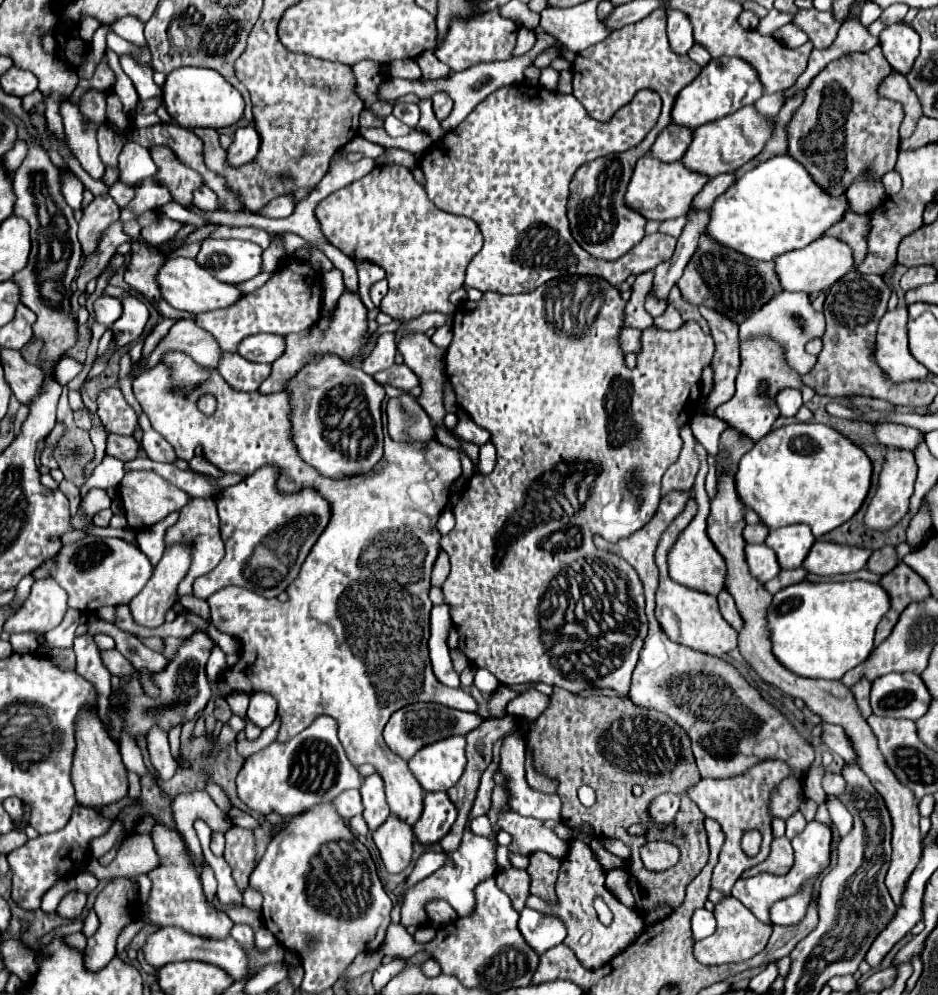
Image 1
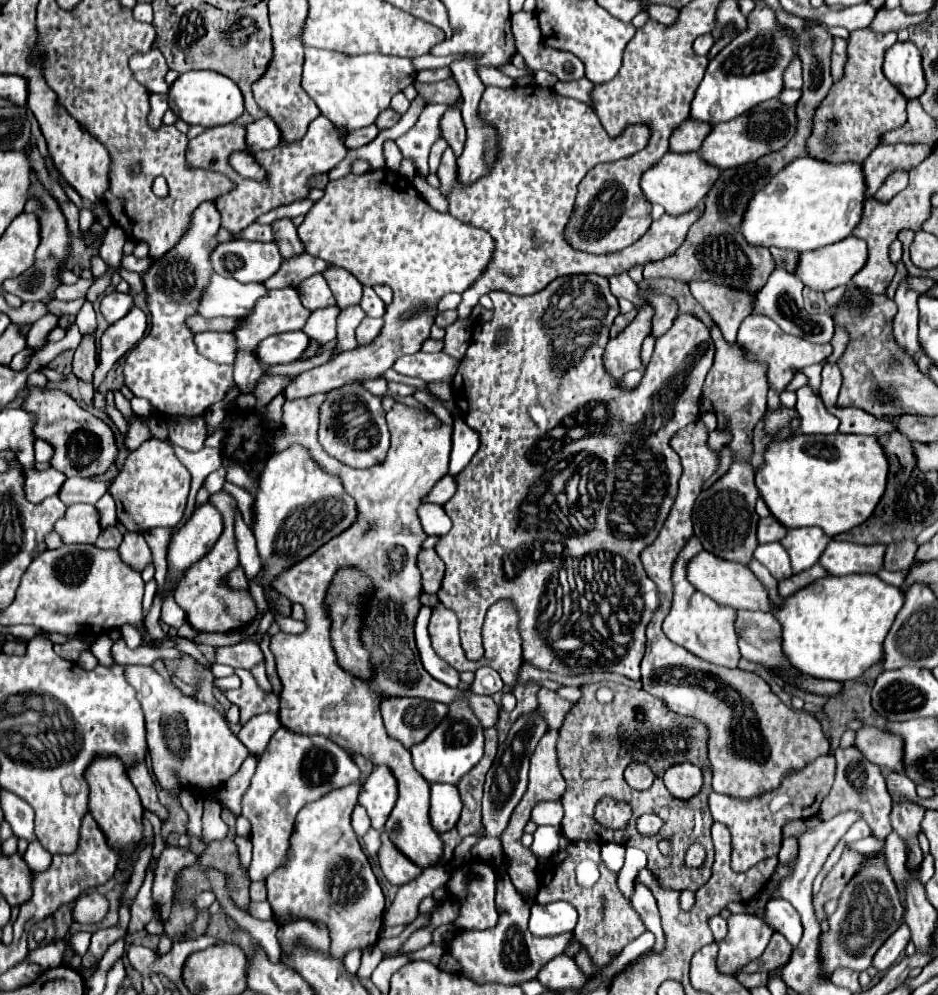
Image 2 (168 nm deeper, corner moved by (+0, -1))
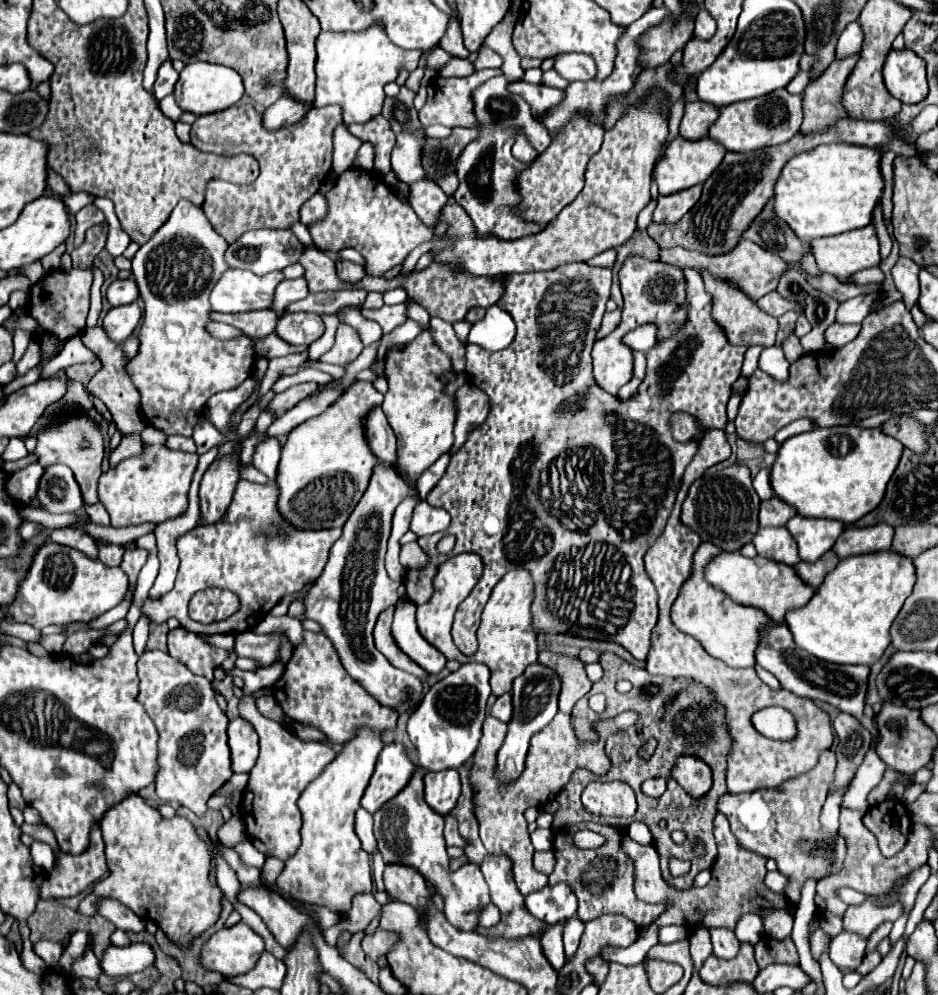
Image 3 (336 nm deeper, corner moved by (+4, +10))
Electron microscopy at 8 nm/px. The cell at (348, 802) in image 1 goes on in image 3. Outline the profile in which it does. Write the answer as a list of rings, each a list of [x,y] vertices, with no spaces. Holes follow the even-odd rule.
[[[364,808],[356,812],[356,834],[362,842],[362,848],[372,854],[376,850],[376,840],[372,834],[372,814],[368,814]]]

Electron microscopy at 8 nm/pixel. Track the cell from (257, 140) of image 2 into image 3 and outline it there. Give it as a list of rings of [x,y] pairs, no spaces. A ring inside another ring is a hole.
[[[282,96],[276,104],[272,104],[262,112],[262,124],[270,130],[284,128],[288,124],[298,122],[310,108],[312,104],[300,104],[294,98],[288,100],[288,96]]]

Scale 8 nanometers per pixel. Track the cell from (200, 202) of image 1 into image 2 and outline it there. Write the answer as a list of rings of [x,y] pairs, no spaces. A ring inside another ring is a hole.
[[[202,203],[196,207],[196,211],[192,211],[190,227],[184,231],[178,245],[160,259],[154,259],[150,269],[142,275],[146,305],[152,319],[148,335],[126,357],[124,383],[136,397],[148,399],[162,419],[170,419],[174,415],[204,415],[208,407],[222,401],[234,387],[234,367],[214,363],[200,355],[194,345],[194,333],[186,325],[188,317],[198,315],[200,295],[214,273],[210,255],[218,247],[218,229],[220,213],[216,211],[214,203]]]

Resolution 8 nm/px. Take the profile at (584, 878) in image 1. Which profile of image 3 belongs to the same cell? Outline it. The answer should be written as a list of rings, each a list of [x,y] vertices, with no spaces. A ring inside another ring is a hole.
[[[594,822],[572,824],[572,826],[556,832],[554,842],[552,842],[552,852],[556,856],[556,868],[548,876],[548,884],[566,882],[572,886],[572,890],[578,898],[578,914],[576,916],[582,922],[588,922],[588,920],[598,918],[602,914],[622,914],[622,916],[634,920],[636,926],[644,928],[644,926],[652,924],[664,912],[664,904],[646,904],[646,902],[640,902],[636,898],[634,888],[632,888],[634,868],[632,868],[632,862],[620,850],[620,838],[622,838],[622,832],[618,832],[616,828],[594,824]],[[582,828],[588,828],[592,832],[602,834],[606,838],[606,842],[600,848],[592,848],[592,850],[576,848],[572,838]],[[596,862],[600,862],[598,868],[594,866]],[[608,866],[610,866],[610,870],[608,870]],[[606,872],[610,872],[610,874],[606,876]]]

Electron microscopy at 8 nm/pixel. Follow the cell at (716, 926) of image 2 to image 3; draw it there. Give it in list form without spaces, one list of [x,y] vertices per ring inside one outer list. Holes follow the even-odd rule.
[[[712,928],[710,930],[712,936],[712,944],[714,944],[714,954],[718,958],[734,958],[738,952],[738,938],[734,936],[734,930],[730,928]]]

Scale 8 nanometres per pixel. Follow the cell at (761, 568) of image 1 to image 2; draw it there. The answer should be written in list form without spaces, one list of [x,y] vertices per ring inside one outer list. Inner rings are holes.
[[[780,543],[760,545],[760,547],[754,551],[754,557],[756,557],[764,567],[768,567],[768,571],[772,573],[772,577],[774,577],[776,581],[782,581],[782,579],[788,579],[788,577],[794,575],[792,565],[790,565],[790,555],[788,555],[788,551],[786,551]]]

